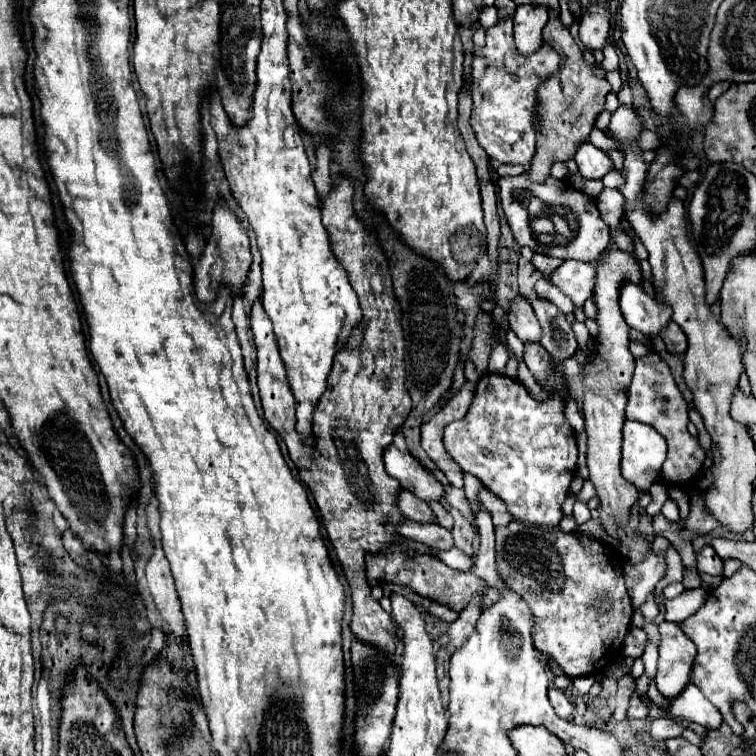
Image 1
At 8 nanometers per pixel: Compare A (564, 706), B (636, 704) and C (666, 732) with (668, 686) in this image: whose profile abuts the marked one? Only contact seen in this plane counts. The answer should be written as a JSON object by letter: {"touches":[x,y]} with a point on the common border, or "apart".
{"A":"apart","B":"apart","C":"apart"}

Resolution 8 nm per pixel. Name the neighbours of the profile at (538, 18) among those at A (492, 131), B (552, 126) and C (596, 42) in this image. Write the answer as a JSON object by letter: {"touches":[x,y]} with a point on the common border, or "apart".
{"A":{"touches":[516,42]},"B":{"touches":[545,26]},"C":"apart"}

